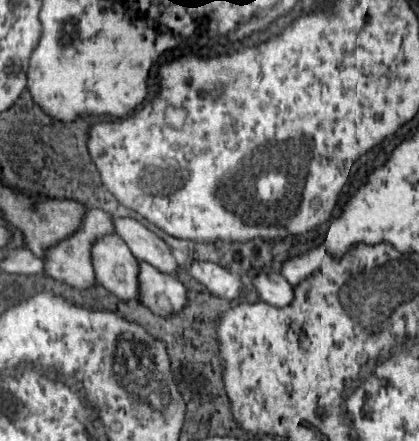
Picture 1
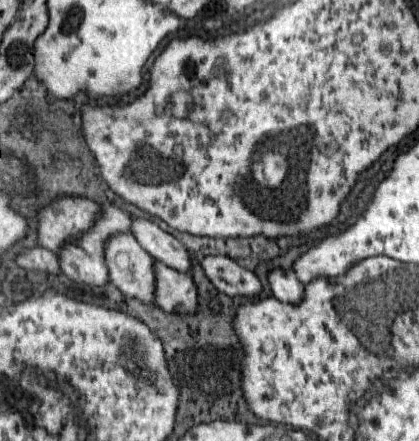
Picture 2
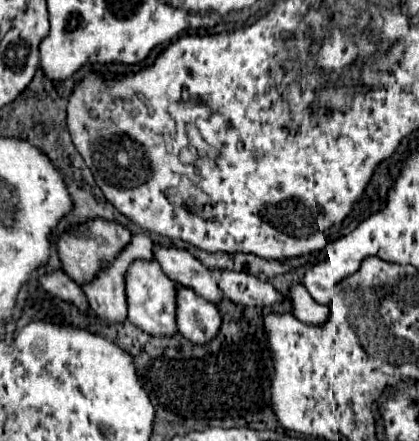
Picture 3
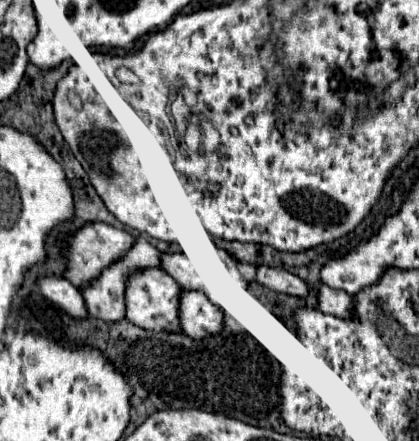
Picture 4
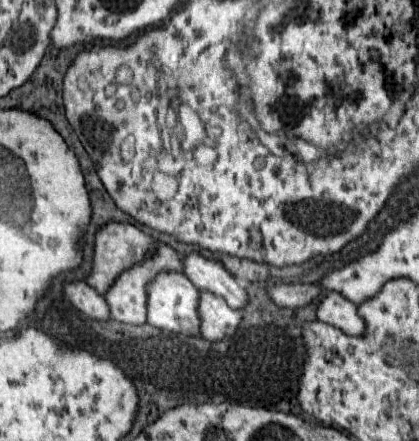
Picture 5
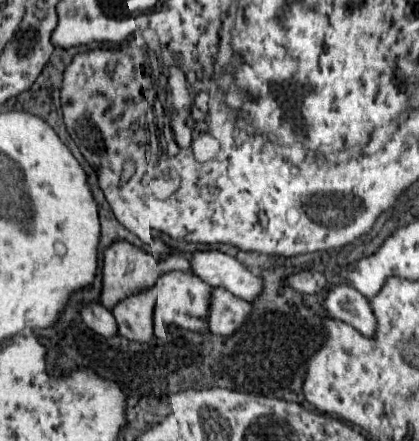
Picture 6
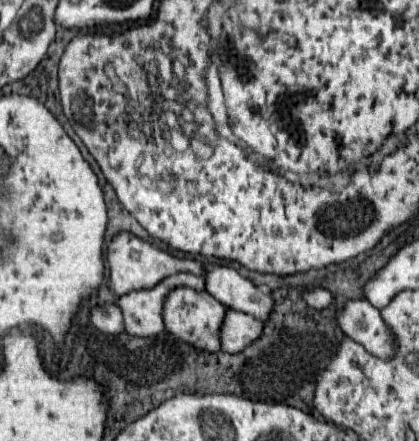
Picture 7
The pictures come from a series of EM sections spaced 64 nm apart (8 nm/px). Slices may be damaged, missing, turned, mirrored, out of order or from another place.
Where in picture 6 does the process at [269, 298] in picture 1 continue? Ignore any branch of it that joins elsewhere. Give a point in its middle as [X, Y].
[344, 303]

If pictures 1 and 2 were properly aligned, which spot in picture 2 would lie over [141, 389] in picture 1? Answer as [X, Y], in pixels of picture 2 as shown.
[144, 379]

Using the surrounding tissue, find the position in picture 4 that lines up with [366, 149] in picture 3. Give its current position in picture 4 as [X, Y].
[374, 146]

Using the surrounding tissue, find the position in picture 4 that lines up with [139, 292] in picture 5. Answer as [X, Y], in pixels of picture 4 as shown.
[128, 296]

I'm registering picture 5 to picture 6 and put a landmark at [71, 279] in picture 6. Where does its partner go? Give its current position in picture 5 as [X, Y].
[68, 269]

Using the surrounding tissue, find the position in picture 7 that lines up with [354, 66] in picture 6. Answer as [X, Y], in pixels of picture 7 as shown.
[351, 76]

